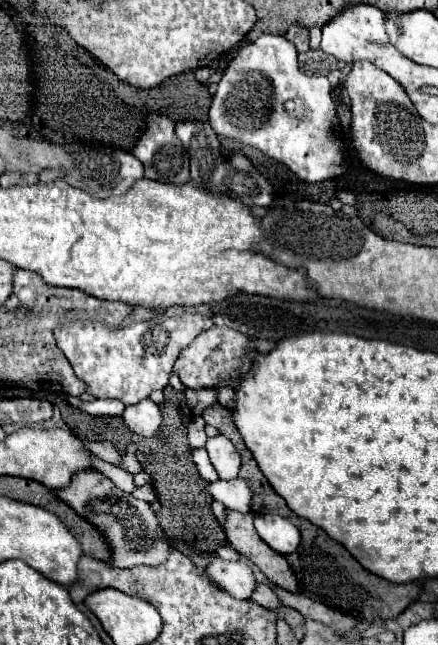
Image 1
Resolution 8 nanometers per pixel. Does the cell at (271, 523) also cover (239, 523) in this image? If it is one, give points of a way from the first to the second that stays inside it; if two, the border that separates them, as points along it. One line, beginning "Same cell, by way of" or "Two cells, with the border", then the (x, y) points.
Two cells, with the border (253, 513), (253, 523), (258, 536), (272, 550), (275, 550), (278, 554), (285, 555)

